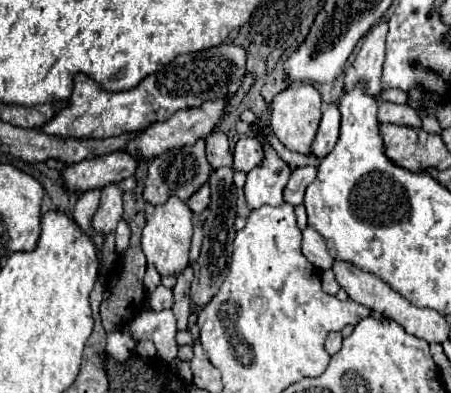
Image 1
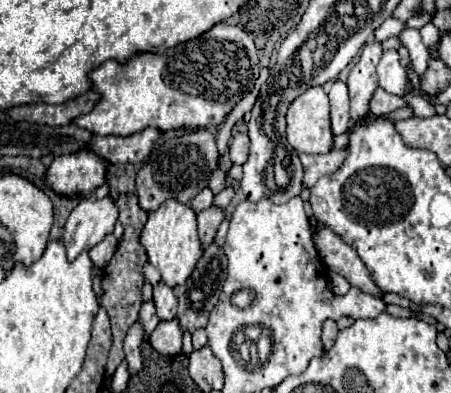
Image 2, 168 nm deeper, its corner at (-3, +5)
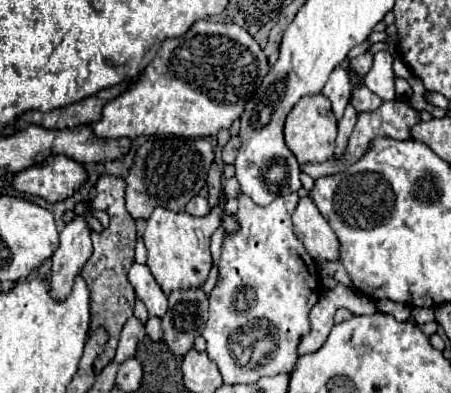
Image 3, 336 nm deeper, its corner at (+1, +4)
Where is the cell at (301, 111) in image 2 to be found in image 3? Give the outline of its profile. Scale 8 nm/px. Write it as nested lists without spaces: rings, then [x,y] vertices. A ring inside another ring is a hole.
[[[324,95],[302,97],[294,105],[294,109],[288,113],[288,119],[284,125],[286,145],[296,155],[300,165],[328,161],[334,155],[334,147],[336,147],[336,127],[338,127],[338,121],[332,113],[332,105],[330,105],[328,97],[324,97]]]

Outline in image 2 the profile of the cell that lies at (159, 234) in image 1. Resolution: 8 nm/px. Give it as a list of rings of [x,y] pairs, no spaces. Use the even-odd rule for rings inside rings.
[[[176,198],[166,200],[156,212],[150,214],[140,236],[140,244],[146,248],[148,262],[158,268],[166,286],[174,288],[184,284],[192,274],[198,258],[202,256],[200,240],[196,234],[196,212]]]

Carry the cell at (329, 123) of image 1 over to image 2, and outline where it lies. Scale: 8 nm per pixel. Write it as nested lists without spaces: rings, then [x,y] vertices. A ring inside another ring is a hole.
[[[336,80],[328,88],[330,98],[330,120],[332,120],[332,134],[344,134],[350,128],[350,112],[348,112],[348,88],[346,82]]]

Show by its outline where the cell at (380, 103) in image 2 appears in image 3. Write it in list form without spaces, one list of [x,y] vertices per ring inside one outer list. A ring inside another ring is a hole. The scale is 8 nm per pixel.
[[[360,85],[352,91],[352,107],[362,113],[362,111],[372,111],[372,109],[378,109],[382,105],[380,97],[376,97],[366,85]]]

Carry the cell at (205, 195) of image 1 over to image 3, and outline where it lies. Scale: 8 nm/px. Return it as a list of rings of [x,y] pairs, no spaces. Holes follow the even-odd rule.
[[[196,195],[196,197],[192,197],[192,199],[188,201],[188,205],[186,205],[186,213],[194,215],[194,217],[204,217],[204,215],[210,213],[210,205],[208,205],[208,201],[206,201],[204,197]]]

